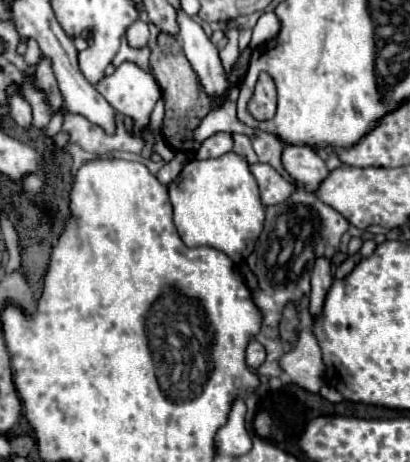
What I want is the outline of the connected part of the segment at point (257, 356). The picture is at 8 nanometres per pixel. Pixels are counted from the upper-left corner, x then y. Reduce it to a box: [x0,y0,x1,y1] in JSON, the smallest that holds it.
[247,339,265,369]

